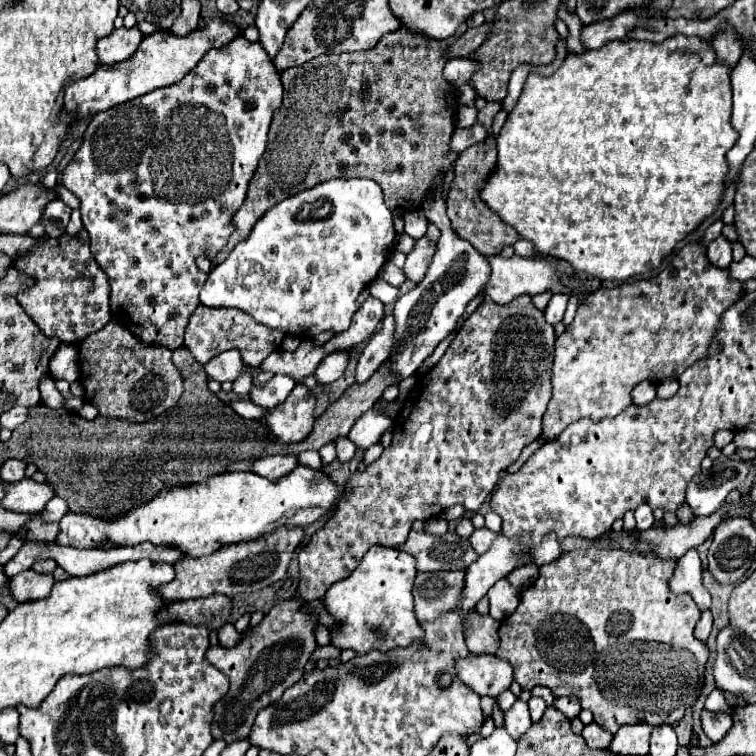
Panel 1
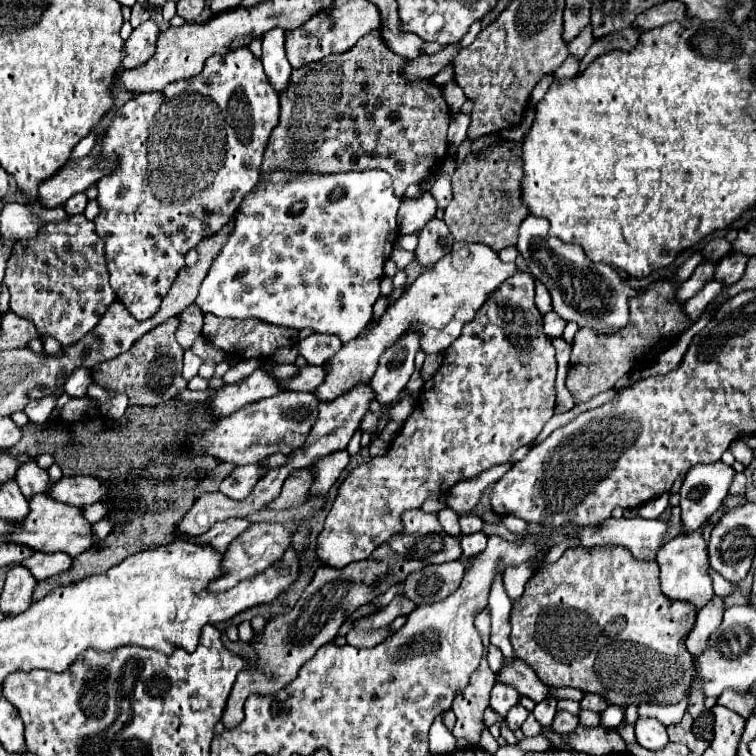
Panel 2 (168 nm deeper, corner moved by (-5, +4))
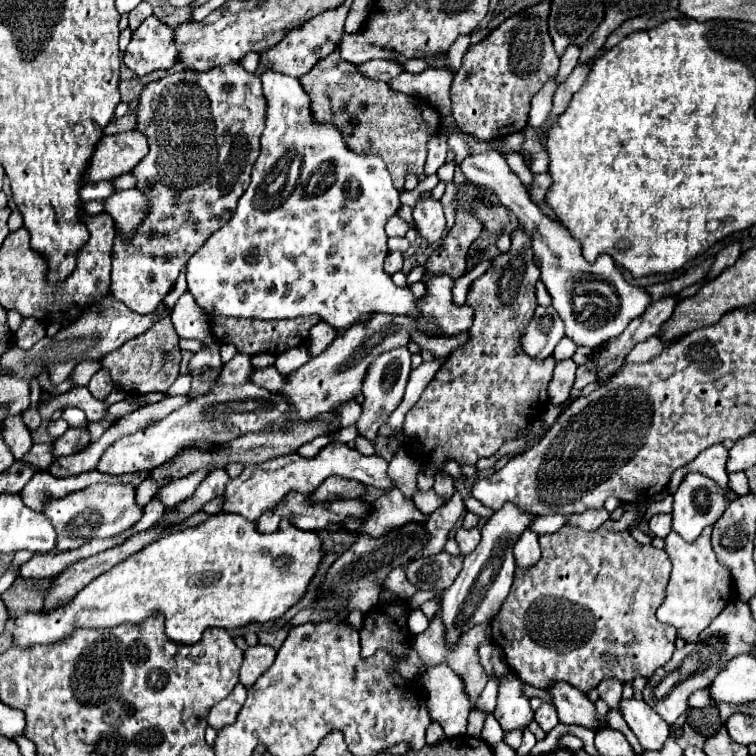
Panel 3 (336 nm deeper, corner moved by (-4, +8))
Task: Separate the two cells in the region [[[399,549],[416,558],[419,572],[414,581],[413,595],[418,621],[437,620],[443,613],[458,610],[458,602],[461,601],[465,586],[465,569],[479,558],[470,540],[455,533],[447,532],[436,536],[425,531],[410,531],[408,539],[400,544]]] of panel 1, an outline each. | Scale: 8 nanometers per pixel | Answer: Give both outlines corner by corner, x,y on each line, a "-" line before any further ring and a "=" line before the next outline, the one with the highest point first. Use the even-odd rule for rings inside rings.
410,531
408,539
404,544
400,544
399,549
403,549
403,552
407,552
416,558
419,572
465,571
469,564
473,564
473,561
479,558
479,554
472,548
469,539
448,532
436,536
425,531
=
465,571
418,572
413,595
418,621
437,620
443,613
458,610
465,586

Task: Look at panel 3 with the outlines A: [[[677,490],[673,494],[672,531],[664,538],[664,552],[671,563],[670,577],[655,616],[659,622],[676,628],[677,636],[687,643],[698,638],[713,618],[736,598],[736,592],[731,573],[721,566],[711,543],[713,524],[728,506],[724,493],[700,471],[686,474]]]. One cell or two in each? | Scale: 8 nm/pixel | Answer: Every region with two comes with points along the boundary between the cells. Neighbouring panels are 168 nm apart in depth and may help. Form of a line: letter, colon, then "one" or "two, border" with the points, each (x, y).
A: two, border (712, 527), (707, 526), (694, 539), (687, 541), (675, 531), (672, 531)

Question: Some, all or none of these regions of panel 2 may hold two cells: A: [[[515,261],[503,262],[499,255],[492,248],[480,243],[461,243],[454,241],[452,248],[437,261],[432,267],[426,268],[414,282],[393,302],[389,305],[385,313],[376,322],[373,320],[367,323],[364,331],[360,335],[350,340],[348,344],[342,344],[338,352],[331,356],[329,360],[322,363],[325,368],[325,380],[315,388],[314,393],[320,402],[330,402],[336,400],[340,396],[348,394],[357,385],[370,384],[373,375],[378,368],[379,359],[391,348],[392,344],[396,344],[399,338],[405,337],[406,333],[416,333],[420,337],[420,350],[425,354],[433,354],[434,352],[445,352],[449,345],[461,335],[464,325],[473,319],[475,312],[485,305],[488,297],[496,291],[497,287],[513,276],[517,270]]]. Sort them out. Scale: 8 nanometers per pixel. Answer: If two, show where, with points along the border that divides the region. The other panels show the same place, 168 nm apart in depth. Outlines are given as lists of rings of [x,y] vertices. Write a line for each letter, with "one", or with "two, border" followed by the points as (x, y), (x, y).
A: one

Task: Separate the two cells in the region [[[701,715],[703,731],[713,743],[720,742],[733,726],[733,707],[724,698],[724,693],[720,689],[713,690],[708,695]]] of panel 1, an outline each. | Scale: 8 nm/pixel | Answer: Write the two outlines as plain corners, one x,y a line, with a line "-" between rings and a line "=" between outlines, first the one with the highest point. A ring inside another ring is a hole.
720,689
713,690
713,692
708,695
705,707
710,711
724,712
725,714
733,715
733,707
727,702
726,698
724,698
724,693
720,691
=
704,707
701,715
703,731
713,743
720,742
733,726
731,715
724,712
710,711

